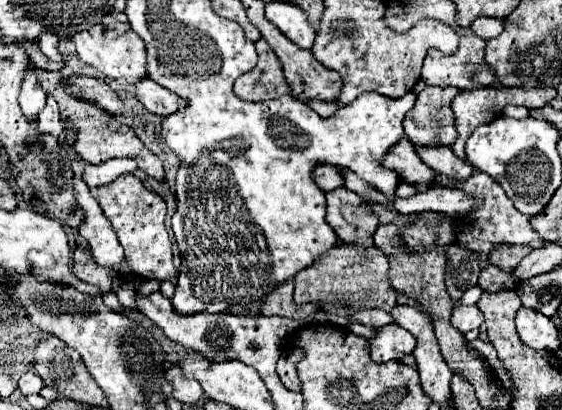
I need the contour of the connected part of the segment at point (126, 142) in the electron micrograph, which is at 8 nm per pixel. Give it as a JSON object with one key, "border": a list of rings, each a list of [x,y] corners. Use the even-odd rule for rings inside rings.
{"border":[[[36,69],[38,71],[38,79],[42,79],[42,87],[46,93],[52,93],[54,99],[58,101],[60,105],[60,113],[62,117],[68,117],[68,123],[74,125],[78,129],[78,137],[76,137],[76,143],[74,143],[74,149],[80,153],[80,157],[92,165],[100,165],[100,163],[106,163],[110,159],[116,159],[116,157],[128,157],[128,159],[134,159],[140,163],[140,169],[148,175],[148,177],[154,177],[158,181],[164,181],[164,169],[162,169],[162,161],[144,147],[144,143],[136,137],[136,133],[126,125],[122,123],[120,119],[112,117],[110,113],[106,113],[104,109],[92,105],[92,103],[86,103],[86,101],[80,101],[72,95],[68,95],[64,89],[62,89],[62,71],[42,71],[42,69]]]}

